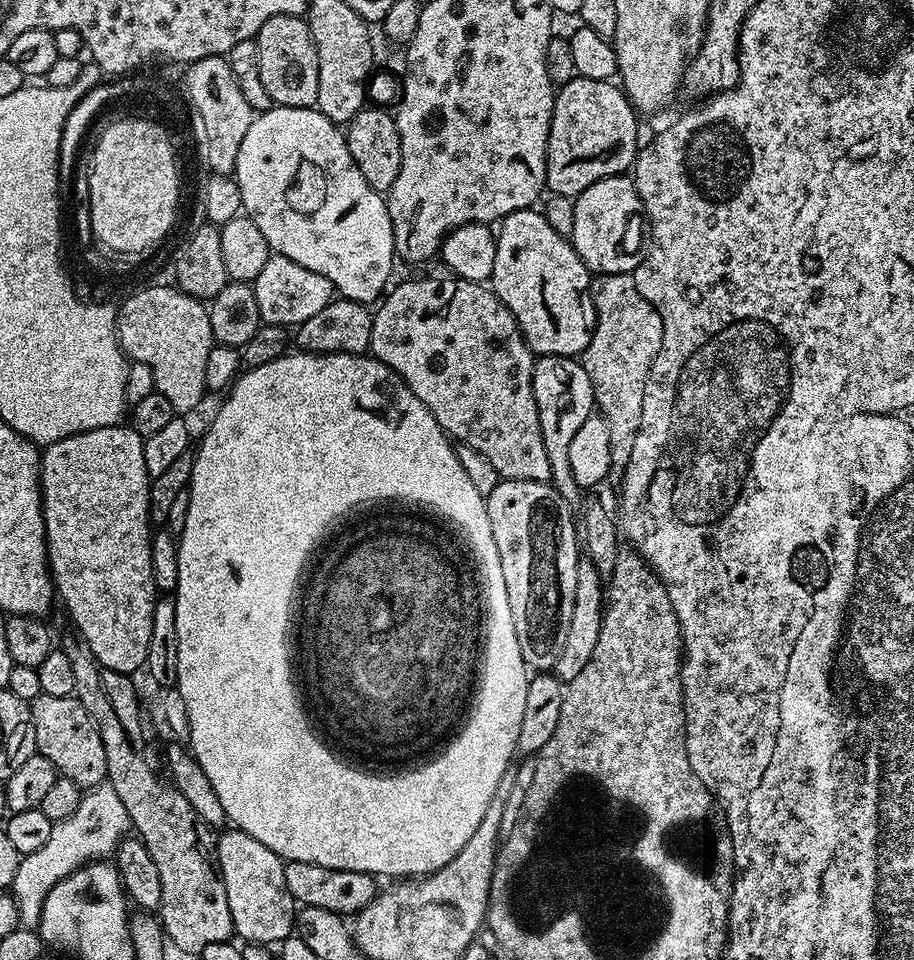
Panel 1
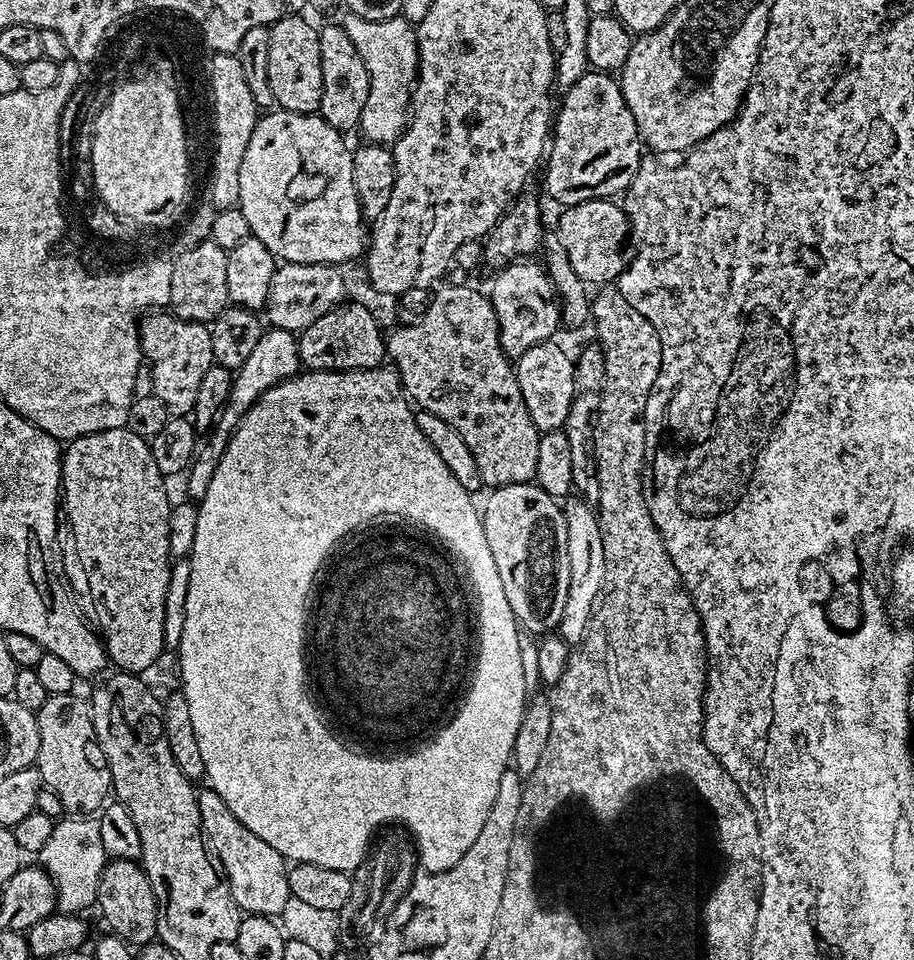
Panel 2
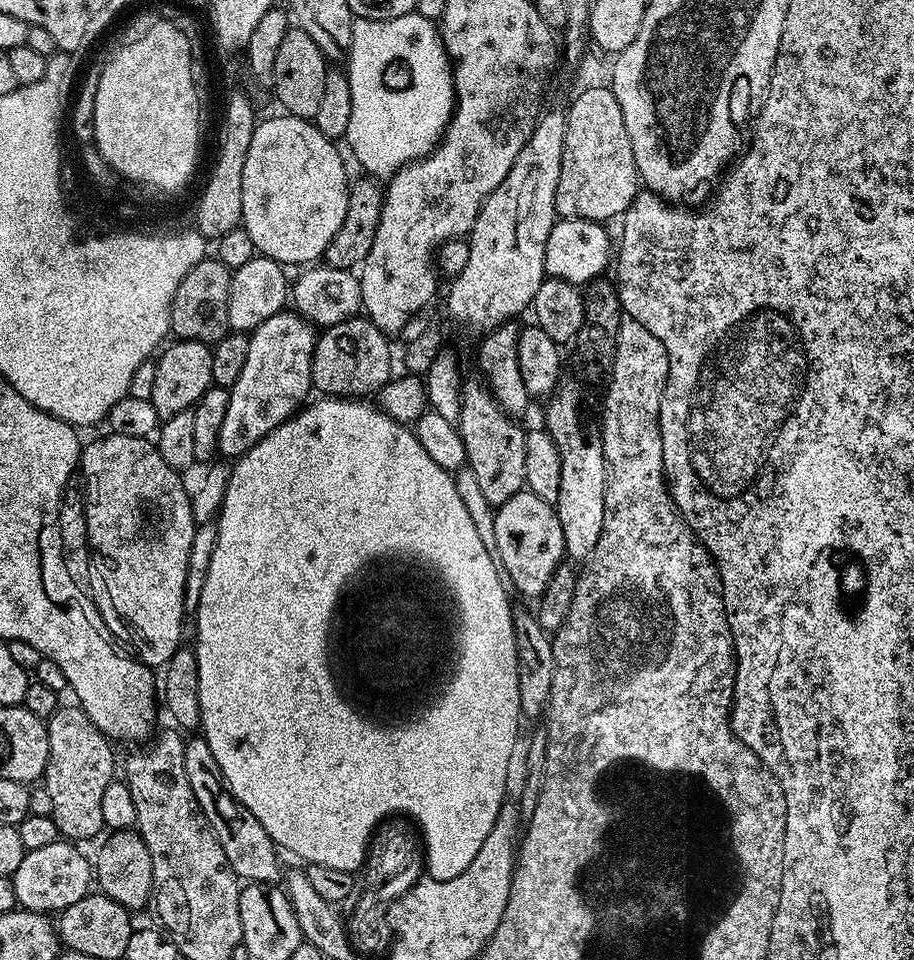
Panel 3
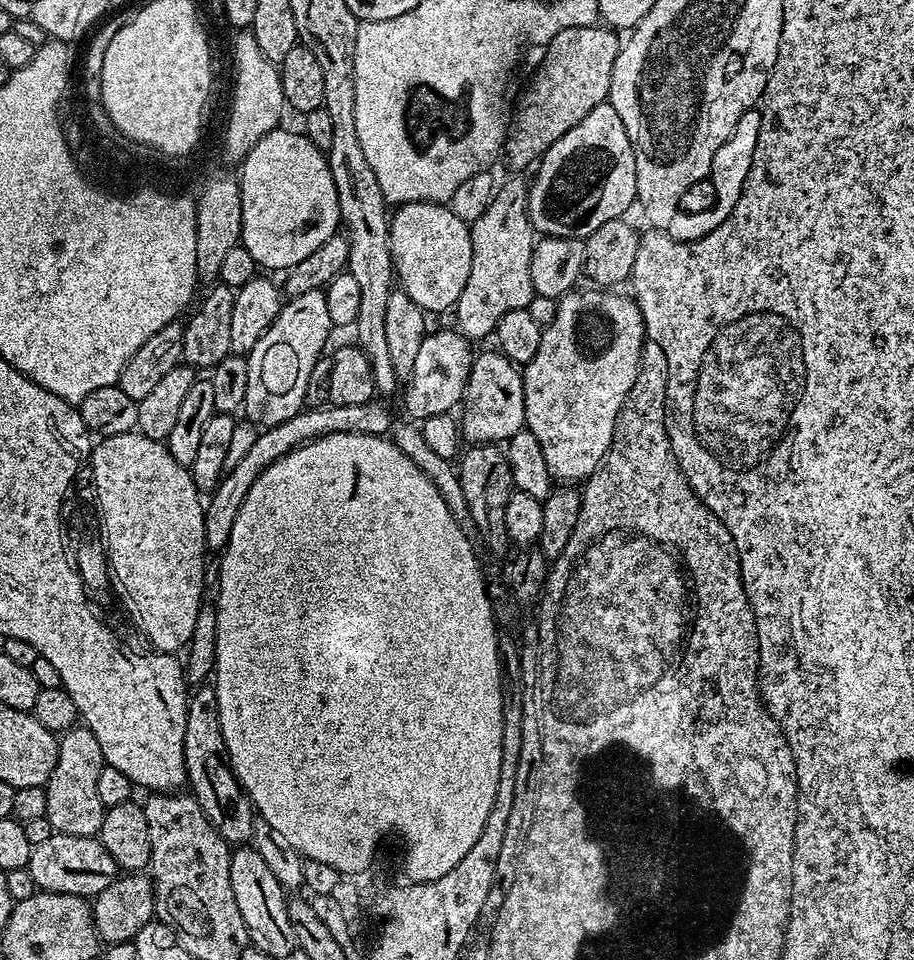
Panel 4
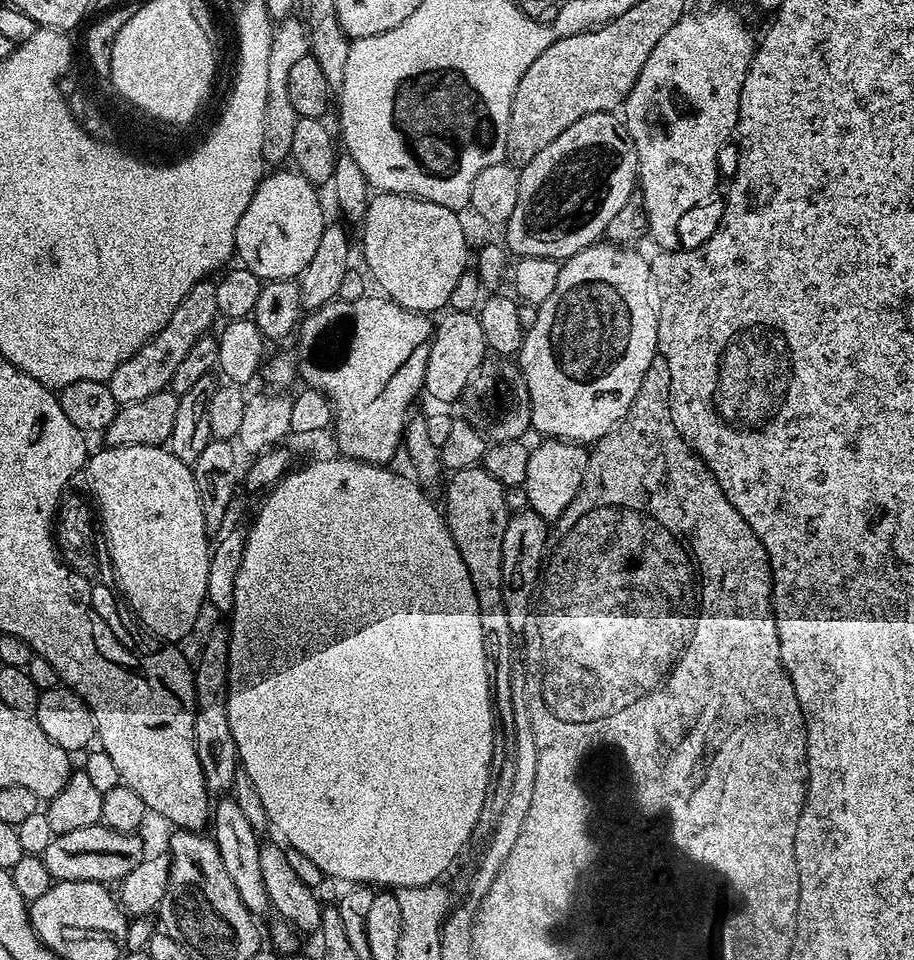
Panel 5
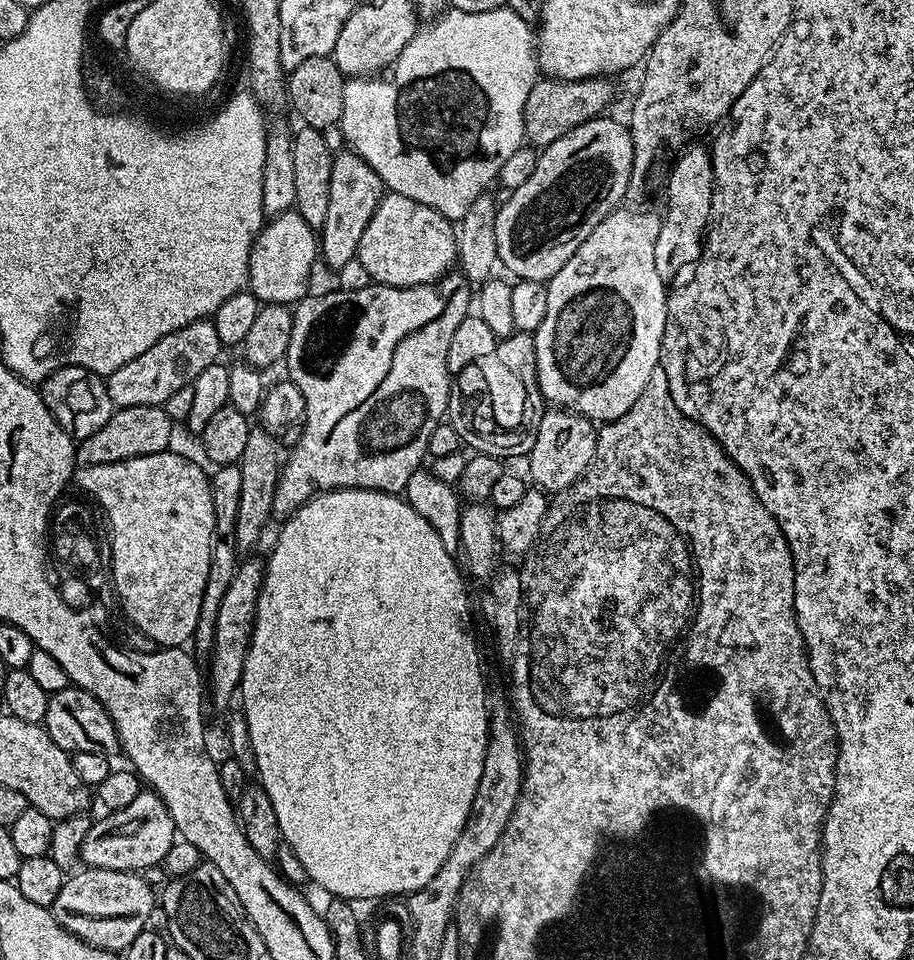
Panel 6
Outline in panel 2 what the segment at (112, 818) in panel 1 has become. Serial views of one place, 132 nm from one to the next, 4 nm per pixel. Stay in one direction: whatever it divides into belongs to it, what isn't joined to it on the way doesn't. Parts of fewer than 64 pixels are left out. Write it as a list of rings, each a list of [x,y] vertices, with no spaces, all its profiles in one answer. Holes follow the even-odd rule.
[[[72,814],[56,820],[54,834],[50,834],[46,846],[38,853],[39,867],[48,873],[56,884],[56,907],[59,911],[73,914],[83,913],[83,908],[92,908],[96,903],[98,882],[106,857],[102,850],[102,837],[98,830],[98,819],[84,814]]]

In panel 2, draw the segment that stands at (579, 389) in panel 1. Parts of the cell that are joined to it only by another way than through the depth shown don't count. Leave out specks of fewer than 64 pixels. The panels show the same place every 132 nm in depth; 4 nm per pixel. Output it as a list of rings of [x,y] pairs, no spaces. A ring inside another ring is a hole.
[[[545,342],[530,346],[526,354],[515,357],[514,367],[522,398],[526,398],[526,410],[534,418],[534,426],[540,431],[555,432],[563,429],[575,398],[575,363],[556,342]]]

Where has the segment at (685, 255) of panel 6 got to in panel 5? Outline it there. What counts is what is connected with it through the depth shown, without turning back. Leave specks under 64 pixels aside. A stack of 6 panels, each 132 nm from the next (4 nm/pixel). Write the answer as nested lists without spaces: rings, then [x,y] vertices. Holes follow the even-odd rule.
[[[712,4],[709,8],[700,8],[696,13],[694,12],[684,15],[678,23],[670,26],[670,30],[666,30],[666,34],[662,34],[658,46],[654,46],[654,50],[650,50],[650,58],[646,60],[646,66],[642,68],[642,74],[638,76],[638,82],[634,84],[622,105],[622,119],[624,125],[628,127],[628,133],[634,142],[636,153],[638,154],[638,162],[640,163],[638,169],[638,192],[644,203],[645,214],[648,216],[648,231],[651,239],[656,239],[661,244],[661,249],[664,250],[672,250],[679,245],[678,224],[682,216],[688,210],[694,209],[699,204],[711,201],[717,195],[715,194],[716,183],[722,180],[722,173],[719,168],[719,152],[729,143],[730,138],[728,138],[728,135],[731,132],[733,135],[737,131],[740,118],[740,91],[746,82],[748,67],[752,64],[752,58],[756,55],[758,47],[757,37],[752,37],[752,32],[748,29],[748,24],[744,21],[743,14],[734,5]]]

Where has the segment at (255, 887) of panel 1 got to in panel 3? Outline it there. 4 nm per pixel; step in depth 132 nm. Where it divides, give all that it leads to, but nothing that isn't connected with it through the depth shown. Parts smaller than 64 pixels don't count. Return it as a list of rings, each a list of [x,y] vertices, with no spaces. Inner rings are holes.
[[[193,735],[184,746],[184,761],[186,762],[186,778],[190,778],[190,790],[194,790],[194,798],[198,798],[198,806],[202,806],[202,814],[206,814],[206,822],[210,822],[210,830],[214,838],[218,838],[218,846],[226,854],[232,871],[241,881],[253,884],[269,884],[279,881],[282,876],[280,860],[276,857],[278,846],[262,830],[262,822],[238,802],[238,798],[228,789],[224,781],[222,766],[214,759],[214,753],[204,741],[203,735]]]

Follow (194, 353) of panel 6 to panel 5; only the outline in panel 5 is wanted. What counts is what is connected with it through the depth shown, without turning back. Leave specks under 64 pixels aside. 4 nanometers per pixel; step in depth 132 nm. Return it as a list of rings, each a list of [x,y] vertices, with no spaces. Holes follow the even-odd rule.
[[[205,278],[186,294],[186,298],[174,310],[174,314],[166,322],[166,326],[152,340],[147,340],[126,362],[114,370],[106,383],[110,394],[114,394],[117,405],[132,404],[142,398],[150,398],[150,394],[165,391],[171,385],[174,372],[182,366],[182,360],[190,354],[191,347],[203,336],[213,331],[212,323],[218,320],[218,298],[216,284]]]

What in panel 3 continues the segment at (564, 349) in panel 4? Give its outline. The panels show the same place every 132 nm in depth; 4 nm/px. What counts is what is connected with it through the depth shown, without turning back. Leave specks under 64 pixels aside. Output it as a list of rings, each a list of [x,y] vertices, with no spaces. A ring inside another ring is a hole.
[[[561,387],[547,401],[543,427],[554,438],[562,458],[562,490],[558,490],[558,502],[554,505],[558,522],[562,522],[564,550],[567,559],[583,562],[594,550],[602,532],[604,521],[604,451],[595,435],[587,436],[580,425],[580,404],[572,388]]]

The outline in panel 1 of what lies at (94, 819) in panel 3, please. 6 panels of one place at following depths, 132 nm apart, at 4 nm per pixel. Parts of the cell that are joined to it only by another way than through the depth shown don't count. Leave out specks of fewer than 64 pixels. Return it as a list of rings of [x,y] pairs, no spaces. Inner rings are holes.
[[[41,694],[37,700],[31,701],[30,707],[37,753],[50,758],[57,773],[70,778],[70,782],[74,782],[81,790],[91,790],[97,784],[105,783],[108,774],[106,750],[102,746],[100,729],[86,706],[82,706],[75,695],[54,698],[54,694]]]

